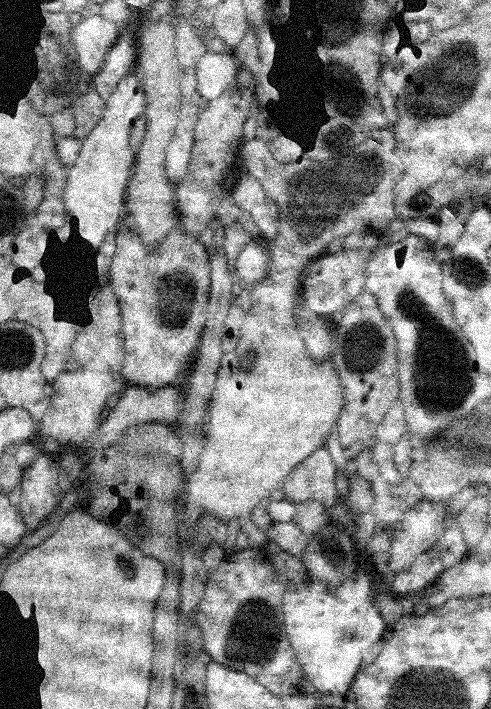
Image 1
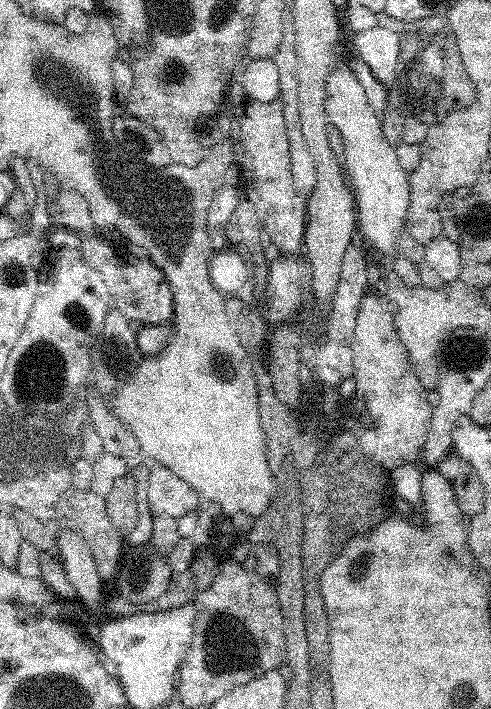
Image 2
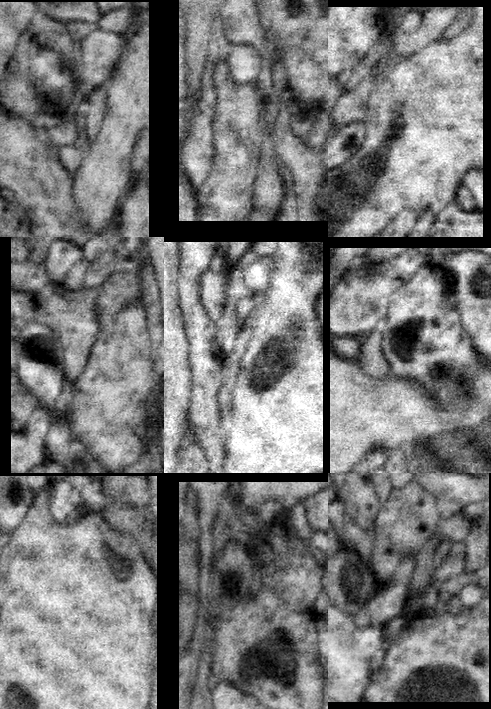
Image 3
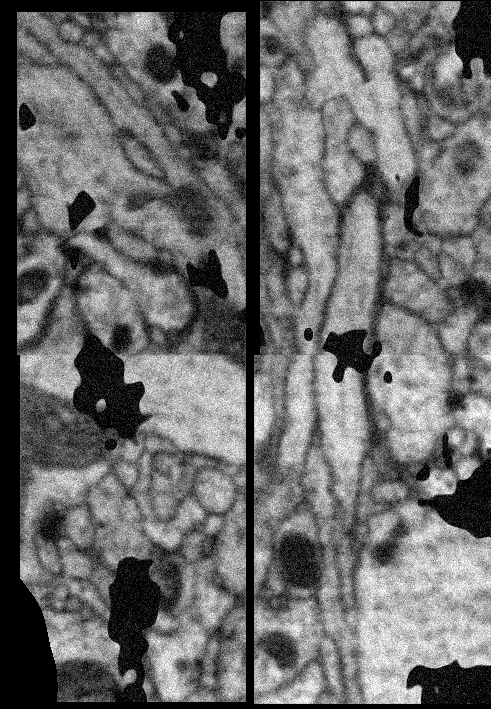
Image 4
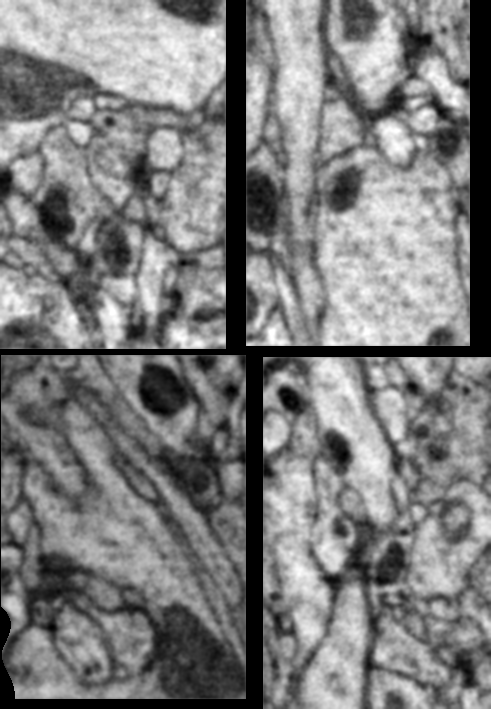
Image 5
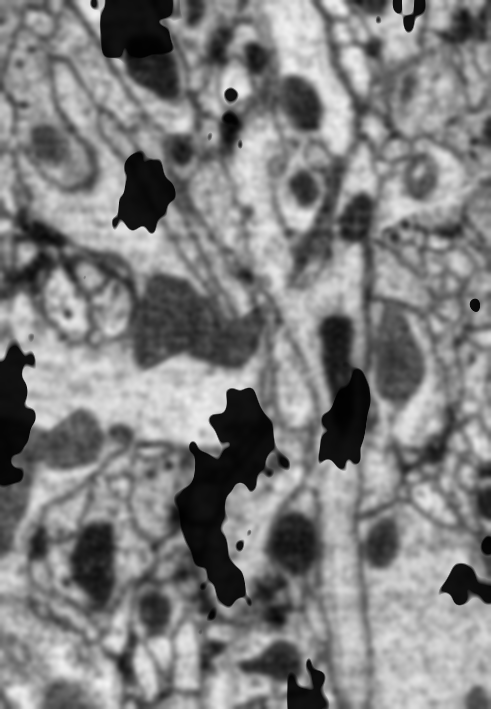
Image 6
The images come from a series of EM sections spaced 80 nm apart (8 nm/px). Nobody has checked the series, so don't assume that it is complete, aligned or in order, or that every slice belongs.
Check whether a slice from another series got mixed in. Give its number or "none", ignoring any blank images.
none

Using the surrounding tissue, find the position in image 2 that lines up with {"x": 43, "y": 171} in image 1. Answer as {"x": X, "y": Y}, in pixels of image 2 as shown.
{"x": 435, "y": 179}

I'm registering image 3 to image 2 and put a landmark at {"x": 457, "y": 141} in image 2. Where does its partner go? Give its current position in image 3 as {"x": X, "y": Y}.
{"x": 18, "y": 143}

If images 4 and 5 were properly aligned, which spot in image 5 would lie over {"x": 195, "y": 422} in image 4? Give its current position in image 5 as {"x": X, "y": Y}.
{"x": 142, "y": 76}

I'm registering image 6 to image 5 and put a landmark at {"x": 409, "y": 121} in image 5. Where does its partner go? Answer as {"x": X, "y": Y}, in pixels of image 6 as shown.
{"x": 447, "y": 474}

